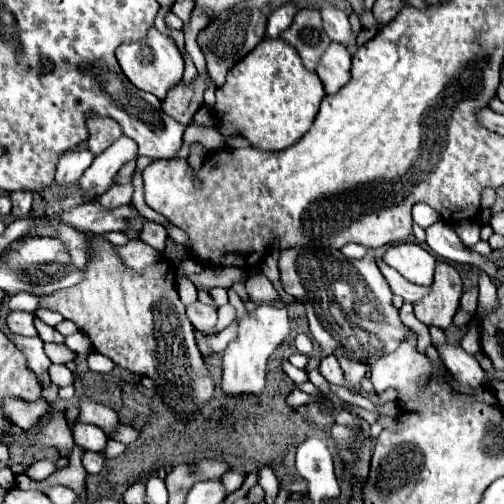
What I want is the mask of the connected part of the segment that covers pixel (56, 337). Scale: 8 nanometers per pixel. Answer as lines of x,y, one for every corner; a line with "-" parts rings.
38,317
34,319
34,325
38,329
38,335
42,341
50,341
50,343
62,344
64,342
64,336
61,335
56,329
42,323

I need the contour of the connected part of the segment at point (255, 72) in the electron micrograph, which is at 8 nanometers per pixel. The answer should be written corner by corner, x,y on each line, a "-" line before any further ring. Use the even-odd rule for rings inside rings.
264,39
234,65
234,71
228,71
226,83
216,89
212,113
220,121
232,123
254,149
282,151
310,129
324,95
322,81
302,65
294,47
278,39

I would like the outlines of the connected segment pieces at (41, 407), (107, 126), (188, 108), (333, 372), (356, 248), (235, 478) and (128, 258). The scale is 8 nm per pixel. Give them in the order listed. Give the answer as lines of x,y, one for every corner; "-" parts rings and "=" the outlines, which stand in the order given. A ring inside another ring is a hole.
6,399
4,409
14,425
18,425
24,431
32,431
34,427
38,427
40,419
52,409
52,405
46,399
34,403
22,399
=
90,117
88,131
90,131
88,149
90,153
94,153
94,157
98,157
106,147
110,147
118,137
124,135
120,125
108,117
=
198,77
192,85
184,85
178,83
174,89
170,89
170,93
166,95
166,99
162,101
162,111
166,115
170,115
172,119
176,119
182,125
188,125
194,117
194,113
202,107
202,93
206,89
206,83
202,77
=
334,355
324,357
324,359
320,361
318,371
320,371
320,375
322,375
326,381
330,381
330,383
334,383
334,385
346,387
346,379
344,379
342,369
340,369
340,365
338,365
338,361
336,361
=
350,243
350,245
344,245
342,249
342,255
346,257
346,259
360,259
362,255
366,255
366,247
362,247
362,245
356,245
356,243
=
230,469
230,471
226,473
226,477
224,477
224,485
226,485
228,493
240,489
240,485
244,483
244,479
246,479
246,475
244,475
242,471
234,471
234,469
=
140,239
128,241
126,245
118,247
118,255
124,261
124,265
136,273
142,273
144,267
148,267
160,259
160,253

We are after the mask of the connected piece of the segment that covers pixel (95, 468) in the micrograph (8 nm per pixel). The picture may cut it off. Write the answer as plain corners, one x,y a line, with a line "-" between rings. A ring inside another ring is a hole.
84,451
82,465
88,473
100,473
104,469
104,457
100,453
94,453
94,451

